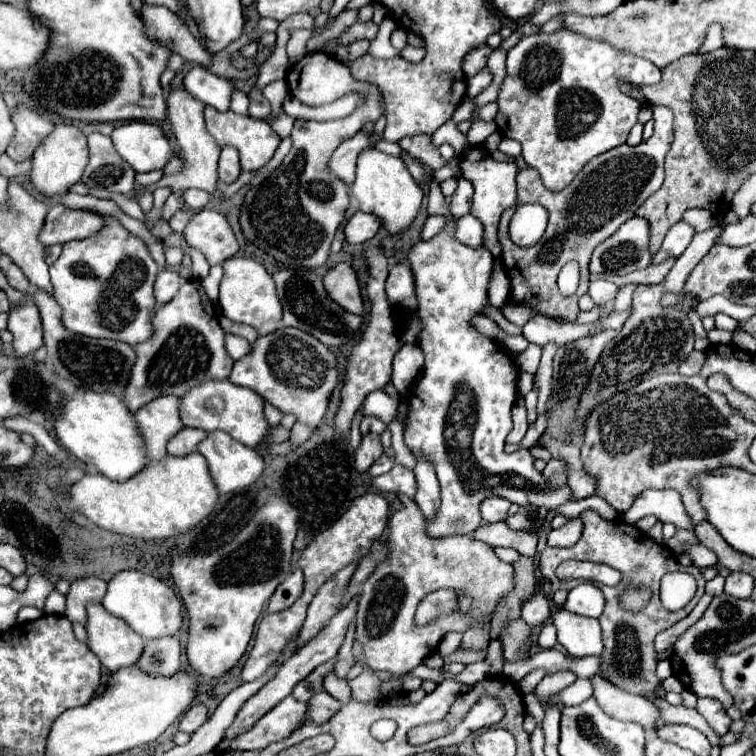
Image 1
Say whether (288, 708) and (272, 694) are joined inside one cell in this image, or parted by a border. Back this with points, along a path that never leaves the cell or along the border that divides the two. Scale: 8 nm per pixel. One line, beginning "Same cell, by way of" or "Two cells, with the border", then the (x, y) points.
Two cells, with the border (260, 720), (261, 717), (265, 716), (265, 713), (268, 713), (273, 707), (276, 707), (283, 701), (285, 697), (291, 694)

